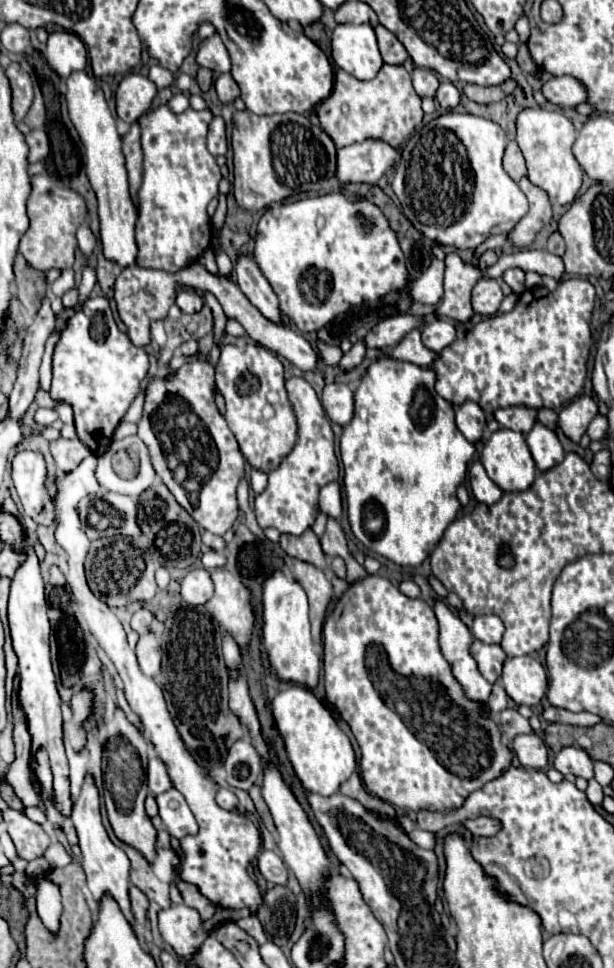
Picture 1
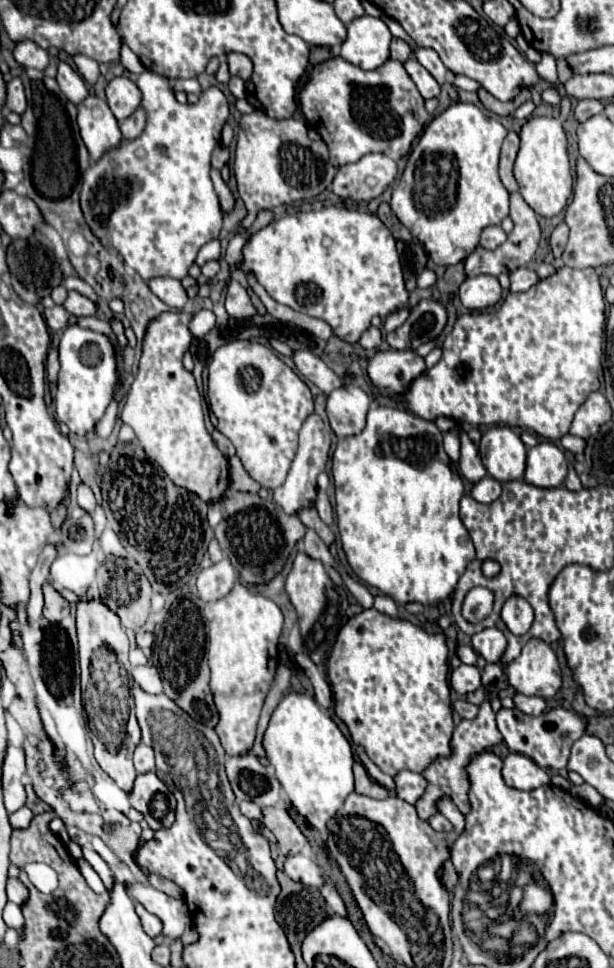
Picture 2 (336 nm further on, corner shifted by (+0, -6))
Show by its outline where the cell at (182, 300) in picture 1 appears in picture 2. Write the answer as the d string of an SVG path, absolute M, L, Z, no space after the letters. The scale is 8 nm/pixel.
M153 278L153 280L147 280L147 286L169 308L181 310L189 302L187 292L185 292L185 288L181 286L179 280L173 280L173 278Z

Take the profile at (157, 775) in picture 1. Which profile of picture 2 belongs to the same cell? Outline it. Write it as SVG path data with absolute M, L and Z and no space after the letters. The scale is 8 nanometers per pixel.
M139 742L137 748L135 748L135 754L133 754L133 762L135 762L135 770L137 772L155 772L155 758L153 758L153 750Z

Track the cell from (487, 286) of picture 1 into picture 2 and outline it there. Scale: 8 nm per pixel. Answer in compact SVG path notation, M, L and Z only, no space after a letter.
M473 276L465 278L465 282L459 286L459 298L461 304L469 310L483 310L489 306L495 306L501 300L501 286L495 276Z

